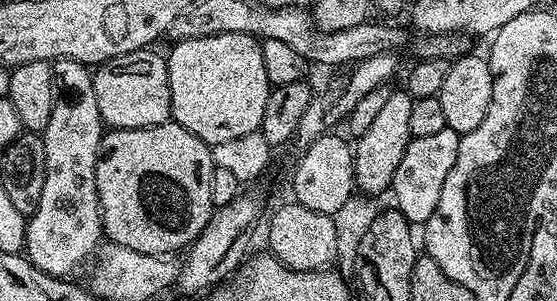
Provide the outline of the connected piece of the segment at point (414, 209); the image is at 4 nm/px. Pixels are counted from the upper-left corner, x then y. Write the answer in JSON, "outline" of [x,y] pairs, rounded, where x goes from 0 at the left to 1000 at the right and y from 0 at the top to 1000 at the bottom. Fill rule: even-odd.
{"outline":[[[799,422],[790,442],[767,455],[736,458],[731,498],[709,558],[709,588],[702,625],[702,651],[711,698],[731,721],[736,748],[759,748],[781,708],[781,681],[788,681],[788,654],[795,641],[795,601],[803,601],[803,575],[817,551],[817,522],[824,522],[824,468],[828,449],[817,429]]]}

